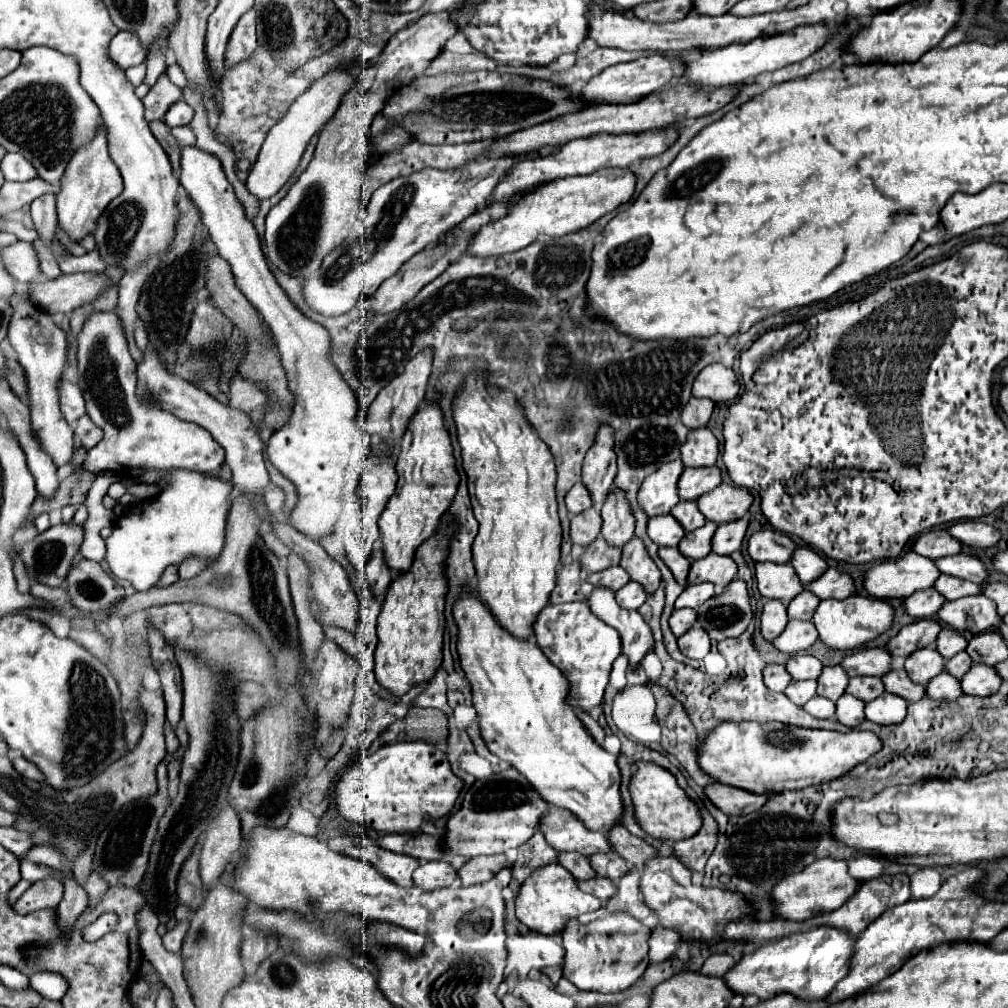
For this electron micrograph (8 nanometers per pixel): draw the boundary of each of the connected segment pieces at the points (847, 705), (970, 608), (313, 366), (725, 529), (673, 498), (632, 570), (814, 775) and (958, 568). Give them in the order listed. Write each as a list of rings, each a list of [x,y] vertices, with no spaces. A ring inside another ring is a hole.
[[[845,693],[841,697],[841,701],[837,701],[837,713],[835,713],[837,721],[841,721],[847,727],[857,727],[859,723],[865,721],[865,703],[849,693]]]
[[[983,595],[945,601],[937,615],[953,629],[969,631],[973,635],[985,633],[987,629],[995,629],[997,625],[1001,625],[1001,617],[997,617],[997,607]]]
[[[181,147],[179,181],[199,207],[203,225],[207,227],[211,241],[217,245],[219,255],[231,265],[237,289],[251,301],[253,307],[257,307],[277,341],[295,405],[287,425],[275,431],[269,439],[267,455],[299,491],[297,507],[291,511],[291,525],[307,537],[319,539],[333,531],[333,523],[341,511],[343,473],[349,463],[353,435],[357,433],[357,397],[327,359],[329,333],[295,307],[269,271],[257,231],[245,217],[245,211],[223,173],[221,161],[199,147]]]
[[[747,519],[719,525],[717,533],[713,537],[713,551],[717,551],[719,555],[731,555],[733,551],[741,549],[747,525],[749,525]]]
[[[677,459],[677,461],[661,465],[661,469],[657,469],[657,473],[651,473],[643,481],[637,499],[649,517],[667,515],[679,503],[677,481],[679,481],[683,469],[685,467],[681,465],[681,459]]]
[[[633,537],[625,547],[623,547],[623,559],[621,567],[629,573],[629,577],[645,587],[647,593],[653,593],[659,587],[661,573],[655,565],[655,561],[649,557],[643,541],[639,537]]]
[[[729,721],[717,725],[709,737],[697,739],[697,763],[699,767],[713,777],[719,783],[733,785],[747,789],[751,793],[763,793],[763,791],[799,791],[811,785],[827,783],[833,779],[839,779],[841,775],[849,773],[849,769],[857,767],[859,763],[865,763],[869,757],[877,755],[881,751],[883,743],[879,735],[873,731],[861,731],[861,729],[849,729],[849,731],[829,731],[829,729],[809,729],[799,725],[781,725],[781,723],[757,723],[757,721]]]
[[[951,555],[951,557],[943,557],[935,561],[939,571],[945,575],[953,575],[965,581],[973,581],[973,583],[985,583],[989,577],[989,571],[985,567],[985,563],[977,557],[977,555]]]

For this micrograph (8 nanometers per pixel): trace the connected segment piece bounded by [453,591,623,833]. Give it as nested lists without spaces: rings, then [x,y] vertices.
[[[475,591],[471,595],[463,595],[457,599],[453,615],[459,627],[457,651],[461,667],[471,683],[473,707],[477,709],[479,727],[487,749],[499,759],[505,759],[515,769],[519,769],[519,773],[527,777],[527,781],[541,793],[541,797],[549,805],[569,809],[575,817],[581,817],[581,823],[587,829],[601,829],[603,833],[607,833],[609,829],[621,825],[623,799],[621,799],[621,771],[617,767],[617,755],[601,747],[605,739],[605,729],[599,725],[599,721],[581,709],[577,709],[575,715],[575,709],[567,705],[565,699],[569,683],[563,672],[553,667],[553,663],[541,653],[541,649],[533,641],[517,641],[513,635],[501,629],[495,617],[489,613],[489,609],[475,597]]]

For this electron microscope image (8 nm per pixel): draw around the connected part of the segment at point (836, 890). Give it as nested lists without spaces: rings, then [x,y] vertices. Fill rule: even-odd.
[[[819,859],[805,867],[799,873],[783,877],[775,889],[773,889],[773,907],[775,913],[783,919],[791,921],[807,921],[809,917],[815,917],[819,913],[827,913],[833,909],[839,909],[853,893],[857,891],[859,881],[849,873],[847,861],[837,861],[837,859]]]

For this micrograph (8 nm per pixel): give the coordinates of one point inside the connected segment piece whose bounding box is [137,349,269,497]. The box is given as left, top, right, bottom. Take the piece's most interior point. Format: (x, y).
(233, 430)

